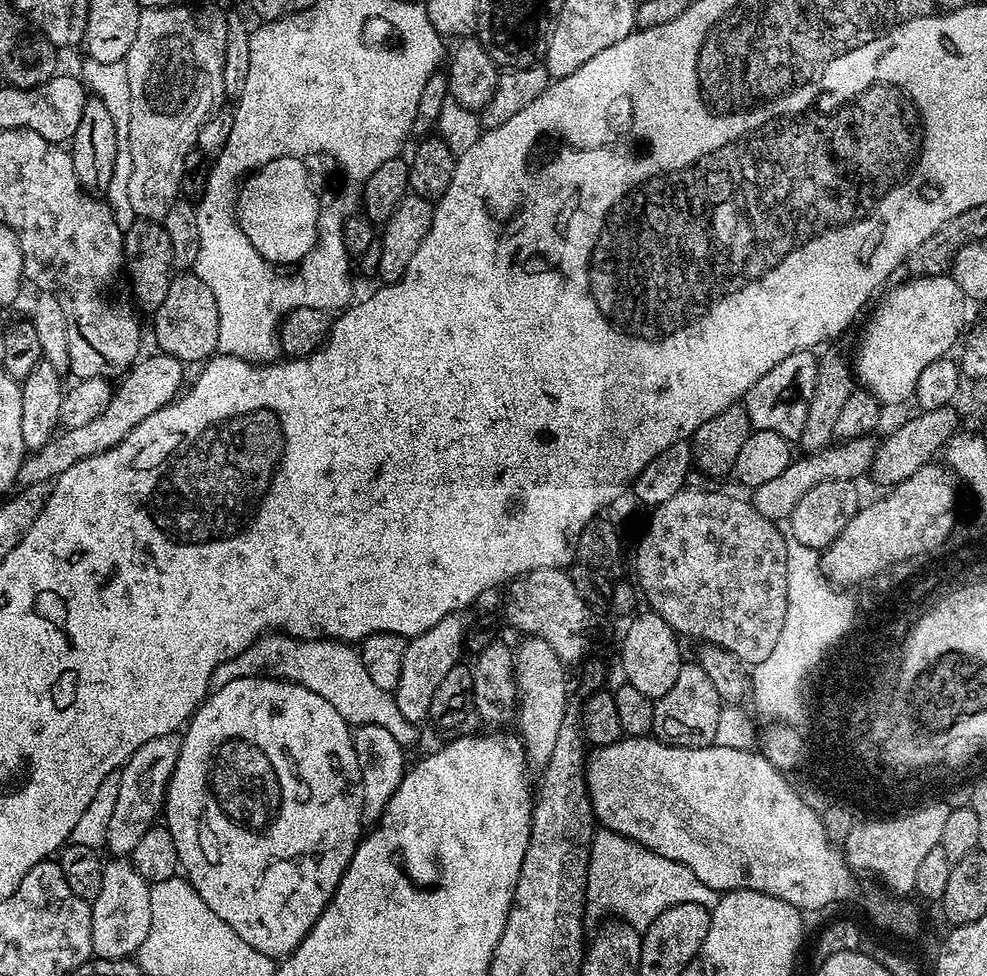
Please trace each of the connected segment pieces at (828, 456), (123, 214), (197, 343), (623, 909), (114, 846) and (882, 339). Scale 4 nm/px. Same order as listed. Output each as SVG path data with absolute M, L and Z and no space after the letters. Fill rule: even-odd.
M855 436L852 440L844 440L835 448L829 446L820 452L805 455L802 459L793 459L792 465L778 478L766 482L766 486L758 486L751 493L750 502L767 520L775 522L780 518L791 517L794 506L802 502L802 498L809 490L814 490L818 482L830 482L831 480L859 481L859 476L869 475L872 463L875 462L875 454L878 447L877 441L872 436Z
M85 59L85 64L78 69L91 95L105 103L110 110L110 118L114 118L114 130L118 138L118 154L114 158L114 174L106 193L106 202L112 207L114 218L121 230L126 230L138 219L134 206L130 202L130 174L134 166L134 158L130 158L130 82L126 74L123 60L118 62L98 62L96 59Z
M176 274L170 282L170 290L160 308L155 309L156 316L156 344L165 356L173 356L192 366L195 360L204 362L218 349L218 302L214 300L214 293L198 274Z
M600 830L592 837L592 860L588 864L588 891L586 900L600 912L613 912L613 917L639 930L646 929L662 910L670 910L670 906L684 904L686 900L704 902L707 896L718 896L714 889L706 886L685 864L674 862L662 854L652 852L638 843L630 842L627 836L616 832Z
M179 731L170 734L162 734L162 738L150 738L150 742L146 742L132 755L127 764L119 769L121 776L121 785L118 786L118 800L114 805L114 814L111 815L109 828L106 830L105 845L107 850L112 851L111 855L116 858L131 857L134 846L138 846L142 834L146 834L146 830L150 830L154 826L152 820L152 804L159 805L164 799L164 793L168 790L168 780L172 777L174 766L178 762L178 754L180 753L180 741L182 739Z
M951 275L911 279L905 284L893 283L875 301L876 309L865 322L860 345L856 348L855 379L859 383L861 380L864 383L861 385L874 393L884 406L911 401L915 397L922 370L926 370L930 362L945 359L956 339L958 344L960 331L964 328L964 311L970 307L964 291Z

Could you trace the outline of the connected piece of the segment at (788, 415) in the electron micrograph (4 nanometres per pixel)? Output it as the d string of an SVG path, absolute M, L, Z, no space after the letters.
M812 350L790 354L782 358L782 362L774 366L774 370L762 374L762 378L758 378L754 386L750 386L750 390L742 397L742 405L749 415L749 422L753 429L774 430L774 434L782 434L782 438L790 442L799 441L806 424L806 416L810 414L810 402L814 398L820 373L816 354Z

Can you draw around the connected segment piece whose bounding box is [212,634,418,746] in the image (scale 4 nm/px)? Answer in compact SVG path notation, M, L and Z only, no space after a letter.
M265 634L256 639L241 656L219 664L212 676L212 684L229 684L240 676L261 674L289 680L306 686L306 690L314 690L314 694L322 694L322 698L326 698L326 702L330 702L330 706L334 706L334 710L338 710L338 714L342 714L349 725L386 726L386 730L390 730L390 734L394 734L394 738L398 738L398 742L405 746L411 746L416 740L417 725L402 716L393 693L378 690L378 686L374 686L370 674L366 674L366 666L362 666L359 651L351 643L327 638L302 640L287 634Z

